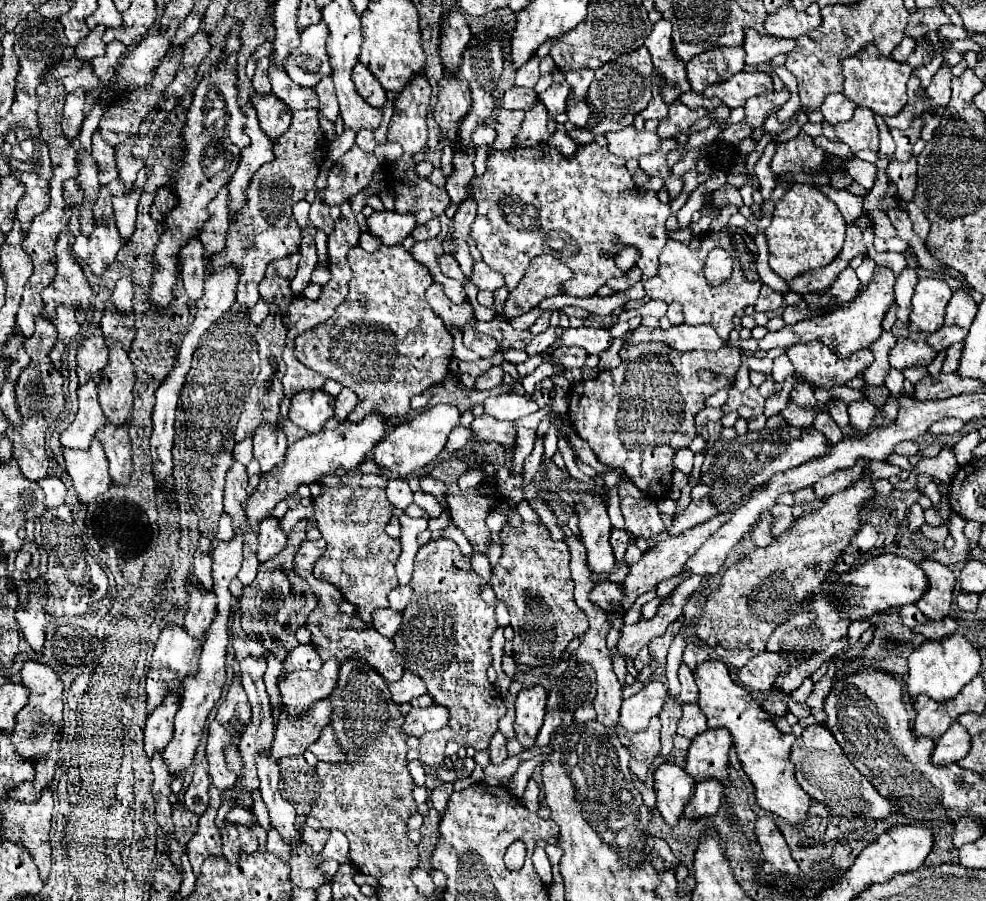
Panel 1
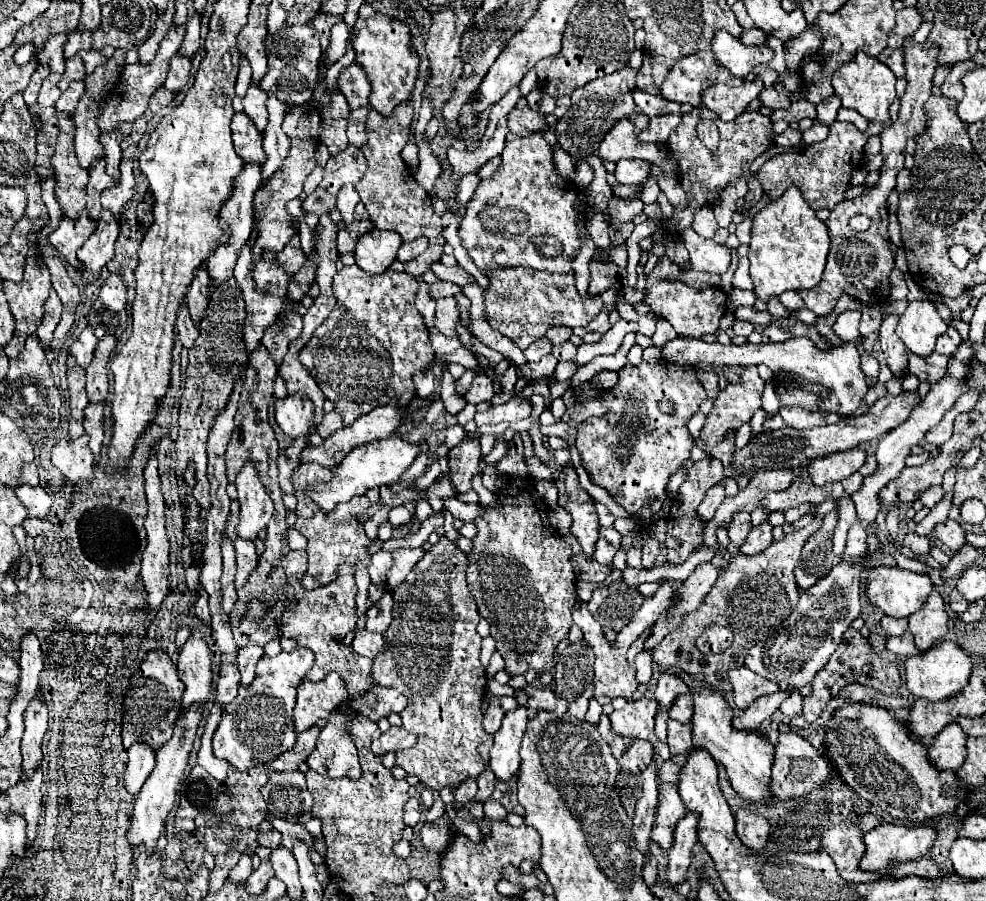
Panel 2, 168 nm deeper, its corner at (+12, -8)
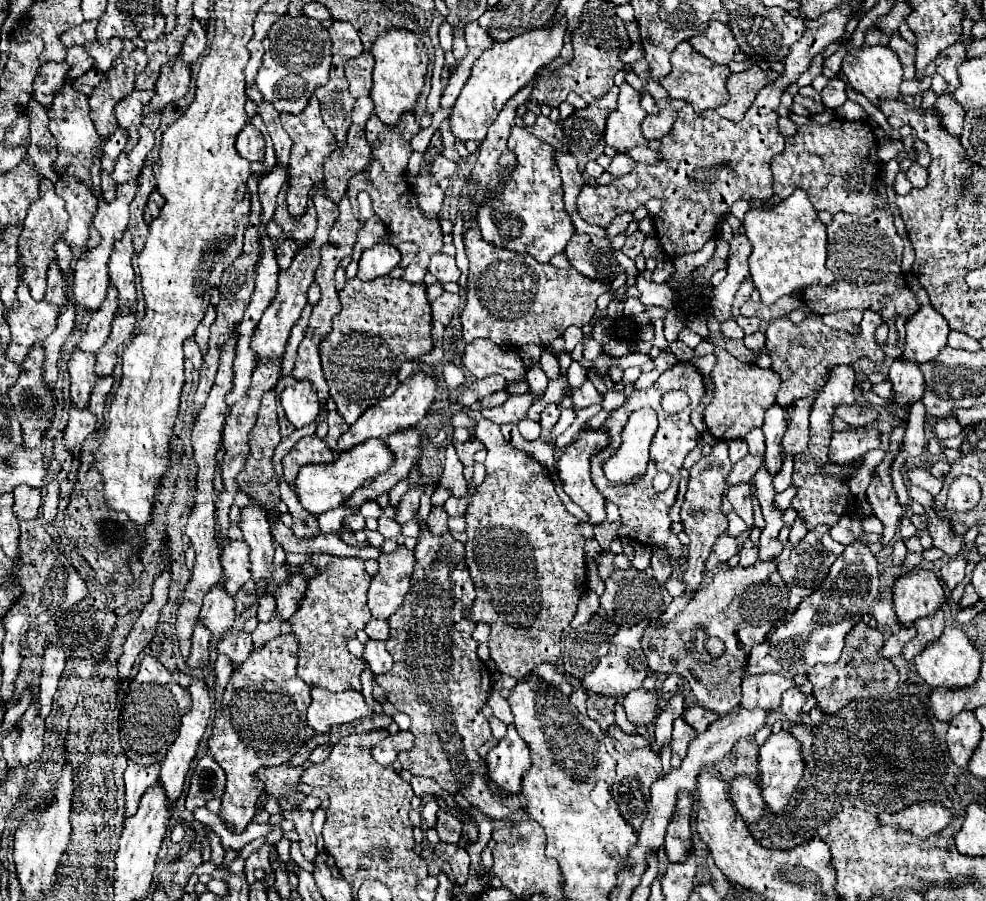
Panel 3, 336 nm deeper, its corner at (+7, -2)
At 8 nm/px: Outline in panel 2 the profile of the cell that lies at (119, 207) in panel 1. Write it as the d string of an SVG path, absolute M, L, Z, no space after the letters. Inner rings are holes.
M125 160L125 162L121 162L121 176L115 182L115 186L101 194L103 208L109 208L113 214L121 214L123 206L133 196L133 186L135 186L135 178L133 178L133 170L131 170L131 162Z

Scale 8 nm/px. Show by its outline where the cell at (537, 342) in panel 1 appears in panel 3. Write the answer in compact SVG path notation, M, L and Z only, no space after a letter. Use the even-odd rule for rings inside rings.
M502 390L502 392L494 392L494 394L486 396L486 398L480 402L480 408L482 408L482 406L486 406L486 408L492 408L492 406L504 404L504 402L508 400L508 396L510 396L510 394L506 394L506 390Z

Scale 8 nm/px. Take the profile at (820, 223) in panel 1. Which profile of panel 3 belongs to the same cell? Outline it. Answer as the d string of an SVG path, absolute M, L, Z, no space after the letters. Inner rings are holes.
M794 190L772 208L752 208L744 216L744 230L752 242L750 276L760 292L762 304L770 306L778 298L806 288L808 284L828 286L834 274L826 268L826 224L820 222L806 190Z

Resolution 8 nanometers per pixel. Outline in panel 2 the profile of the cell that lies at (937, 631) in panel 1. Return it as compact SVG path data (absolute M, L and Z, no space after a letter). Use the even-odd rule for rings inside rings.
M901 636L901 640L893 640L889 638L885 648L889 652L895 652L895 654L901 654L901 656L909 656L909 654L917 654L917 646L913 644L913 640L905 640L905 636Z

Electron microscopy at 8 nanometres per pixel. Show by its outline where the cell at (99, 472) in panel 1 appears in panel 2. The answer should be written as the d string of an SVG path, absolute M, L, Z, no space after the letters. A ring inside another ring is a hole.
M65 436L53 446L53 464L65 474L65 478L73 484L79 480L91 480L93 478L93 466L95 458L89 448L89 436L79 436L71 440Z

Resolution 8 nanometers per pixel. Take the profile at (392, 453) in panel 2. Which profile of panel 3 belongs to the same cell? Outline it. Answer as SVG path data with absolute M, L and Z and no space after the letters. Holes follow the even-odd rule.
M370 438L362 444L352 446L350 450L344 450L332 464L306 464L302 466L302 470L298 472L296 478L296 494L300 504L304 506L306 512L318 516L322 512L328 512L332 508L342 506L356 488L364 486L366 480L374 480L376 476L388 472L388 468L394 462L394 454L390 450L390 446L380 440L380 438Z

